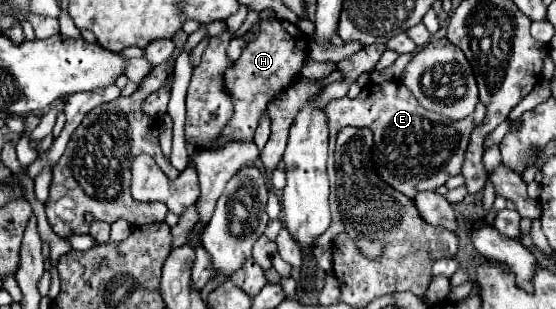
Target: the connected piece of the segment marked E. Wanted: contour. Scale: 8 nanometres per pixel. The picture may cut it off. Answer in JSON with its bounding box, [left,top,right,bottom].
[317,80,485,248]

